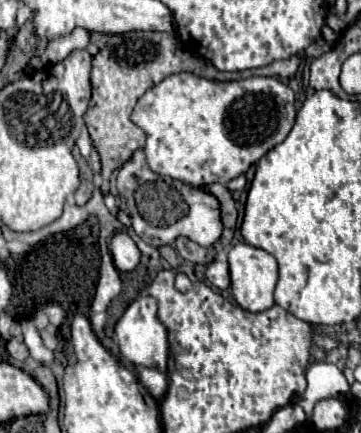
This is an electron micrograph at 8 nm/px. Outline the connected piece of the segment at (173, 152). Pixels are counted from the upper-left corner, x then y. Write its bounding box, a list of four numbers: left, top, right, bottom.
[132,72,296,186]

